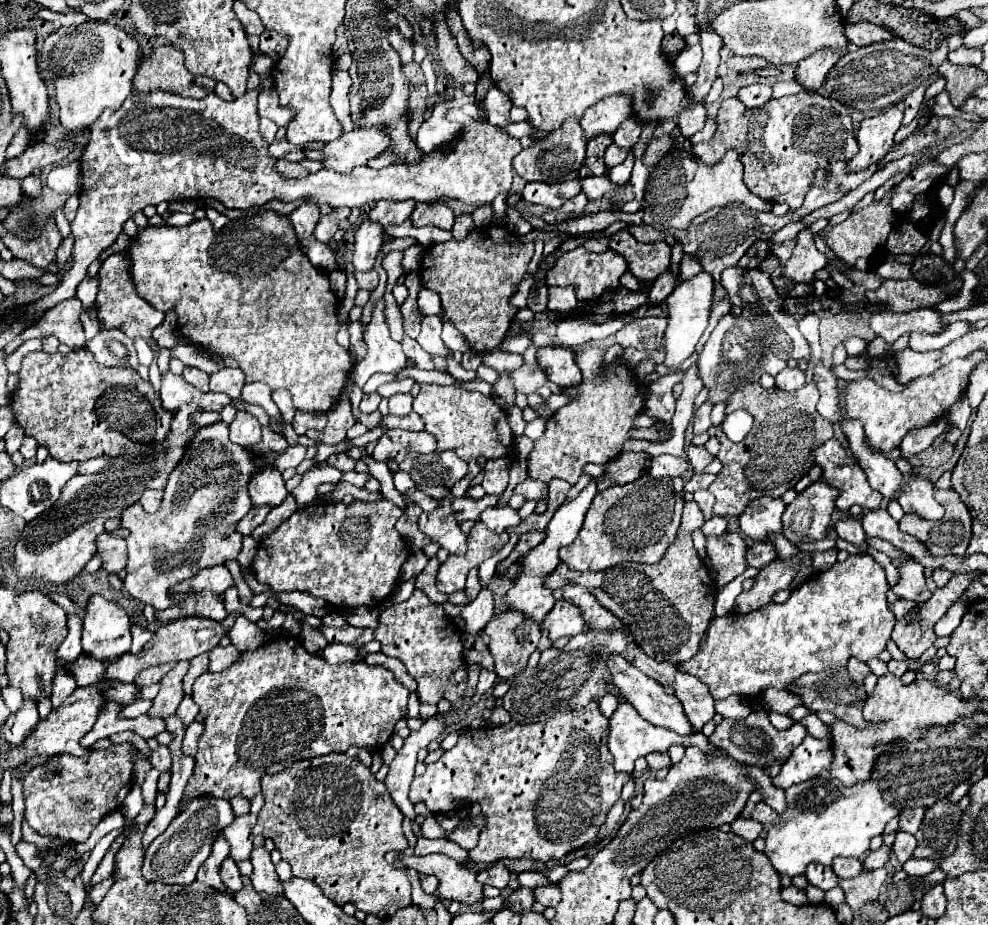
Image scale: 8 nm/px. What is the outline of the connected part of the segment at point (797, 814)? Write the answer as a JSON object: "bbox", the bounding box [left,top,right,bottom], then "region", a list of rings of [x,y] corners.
{"bbox":[765,778,897,878],"region":[[[811,778],[785,790],[787,810],[779,816],[779,822],[767,830],[765,854],[773,868],[789,878],[803,876],[811,862],[831,866],[833,858],[861,858],[869,850],[873,836],[881,834],[885,824],[897,816],[897,808],[889,806],[881,798],[881,790],[875,782],[857,782],[851,788],[831,778]]]}

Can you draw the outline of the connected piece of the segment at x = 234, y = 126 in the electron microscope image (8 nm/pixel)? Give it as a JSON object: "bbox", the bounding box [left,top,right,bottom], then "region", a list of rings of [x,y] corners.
{"bbox":[37,90,523,310],"region":[[[247,90],[241,98],[231,102],[219,98],[215,92],[205,98],[183,98],[179,94],[169,92],[153,92],[147,96],[131,94],[119,110],[103,110],[101,116],[89,128],[89,142],[83,148],[81,156],[81,172],[83,172],[83,192],[79,194],[77,216],[71,222],[71,232],[75,238],[73,246],[73,264],[61,276],[59,286],[37,300],[37,310],[49,310],[59,302],[73,298],[79,282],[85,278],[89,264],[105,252],[117,236],[123,232],[123,222],[129,220],[137,210],[143,210],[147,204],[157,206],[159,202],[173,200],[197,200],[197,198],[213,198],[223,202],[227,208],[251,208],[263,206],[271,198],[281,198],[285,202],[295,202],[299,198],[311,198],[319,206],[329,204],[333,208],[349,206],[363,208],[369,202],[393,200],[393,202],[433,202],[433,200],[461,200],[465,204],[491,204],[499,194],[509,194],[511,178],[513,178],[513,158],[523,150],[521,142],[509,134],[501,134],[495,126],[477,122],[469,130],[463,130],[449,146],[433,150],[423,156],[417,164],[391,164],[381,170],[359,166],[351,174],[341,174],[335,170],[321,168],[317,174],[309,174],[301,180],[287,180],[281,174],[273,172],[275,158],[267,152],[267,142],[259,134],[259,116],[257,116],[257,96],[259,92]]]}

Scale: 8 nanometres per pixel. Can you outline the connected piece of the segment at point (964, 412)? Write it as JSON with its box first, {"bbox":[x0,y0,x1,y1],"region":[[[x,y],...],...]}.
{"bbox":[949,398,971,432],"region":[[[963,398],[963,402],[959,402],[951,412],[949,412],[949,420],[961,430],[961,432],[965,432],[965,428],[967,428],[967,422],[969,422],[969,416],[971,416],[971,410],[969,410],[969,402],[967,402],[967,398]]]}

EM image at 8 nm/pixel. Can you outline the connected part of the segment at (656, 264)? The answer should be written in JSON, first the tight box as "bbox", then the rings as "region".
{"bbox":[609,230,671,290],"region":[[[619,230],[611,236],[609,248],[627,260],[629,272],[639,280],[639,290],[651,290],[659,274],[667,272],[671,260],[671,246],[667,242],[641,244],[627,230]]]}

